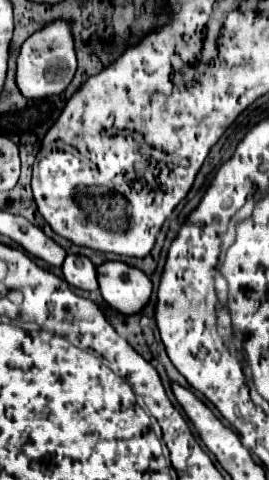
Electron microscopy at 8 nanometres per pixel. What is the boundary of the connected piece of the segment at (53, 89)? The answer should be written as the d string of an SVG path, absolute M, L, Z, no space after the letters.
M53 20L23 42L17 58L17 86L21 94L27 98L45 98L51 94L61 94L73 80L75 68L77 60L75 60L71 22Z

